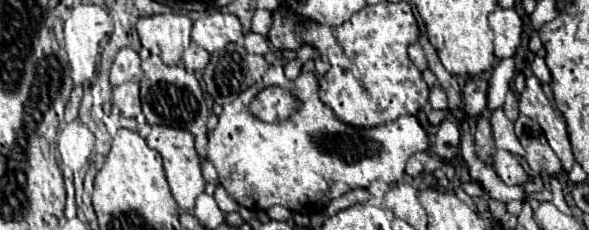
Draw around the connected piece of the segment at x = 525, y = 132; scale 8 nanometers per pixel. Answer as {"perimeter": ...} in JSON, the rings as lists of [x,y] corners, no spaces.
{"perimeter":[[[524,115],[516,119],[516,137],[520,139],[526,155],[526,163],[534,173],[546,173],[550,177],[562,173],[562,163],[550,149],[540,125]]]}

